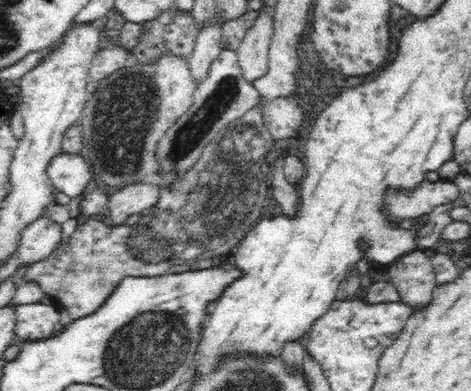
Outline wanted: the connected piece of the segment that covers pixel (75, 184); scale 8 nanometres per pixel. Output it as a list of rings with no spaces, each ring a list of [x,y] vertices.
[[[62,152],[48,163],[47,175],[56,192],[75,198],[82,195],[92,173],[82,154]]]

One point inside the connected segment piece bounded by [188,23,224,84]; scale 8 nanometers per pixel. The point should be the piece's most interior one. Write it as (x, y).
(207, 46)

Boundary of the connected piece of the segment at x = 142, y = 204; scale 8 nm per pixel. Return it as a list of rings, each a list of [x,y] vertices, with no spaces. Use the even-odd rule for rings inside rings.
[[[142,182],[130,183],[108,197],[106,212],[111,225],[118,226],[124,224],[129,216],[154,206],[159,199],[159,186]]]

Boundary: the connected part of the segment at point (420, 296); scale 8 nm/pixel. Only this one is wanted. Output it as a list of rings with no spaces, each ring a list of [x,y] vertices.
[[[422,249],[397,257],[388,272],[401,304],[412,307],[414,312],[430,305],[437,283],[432,260]]]

